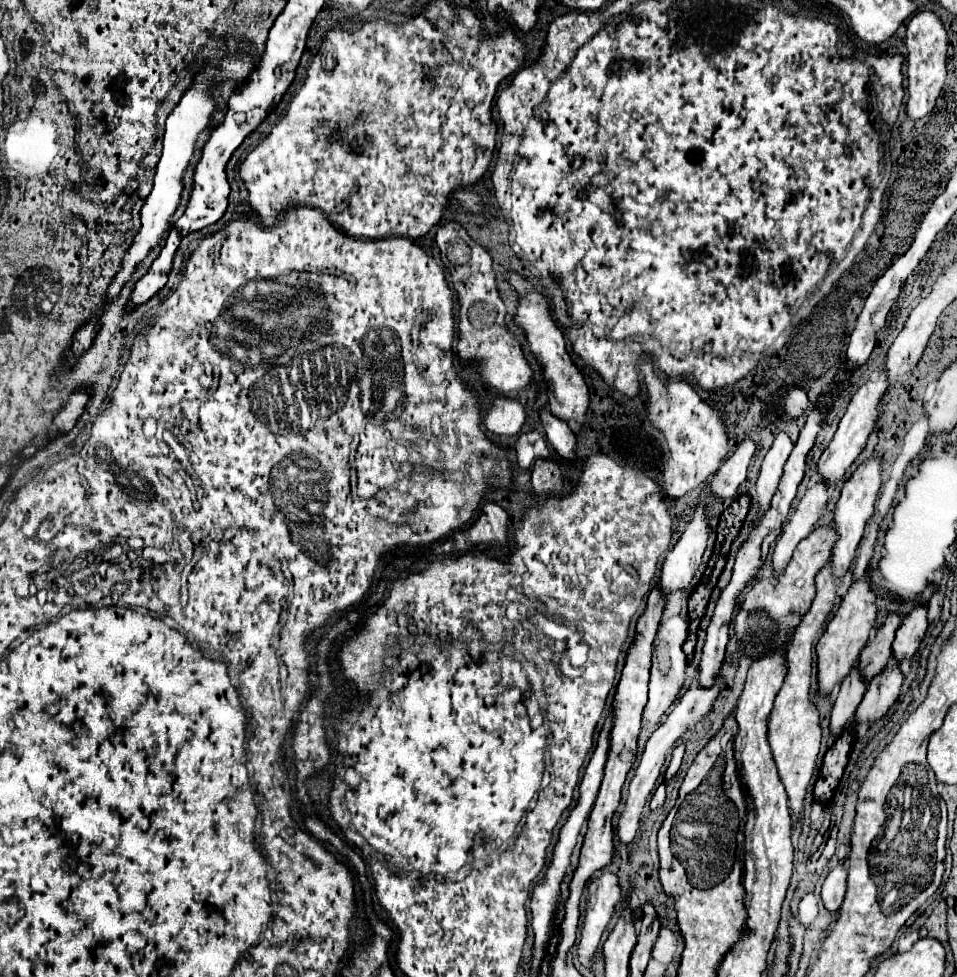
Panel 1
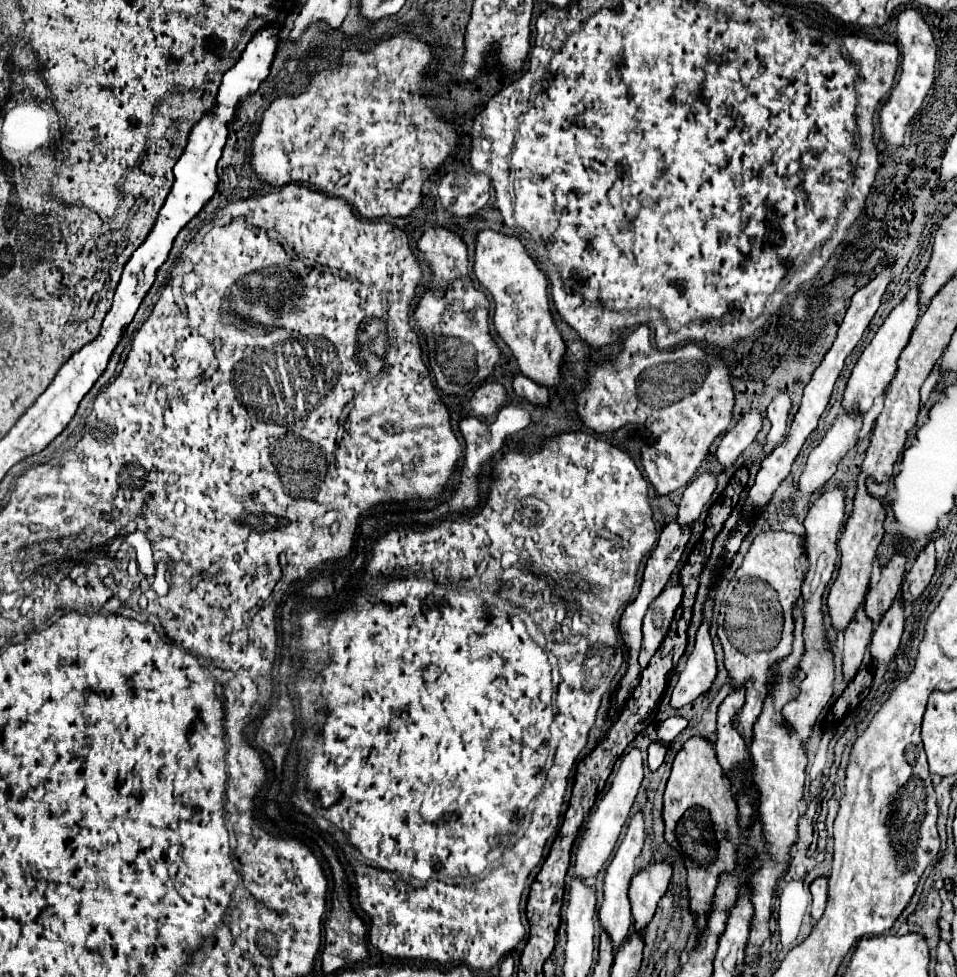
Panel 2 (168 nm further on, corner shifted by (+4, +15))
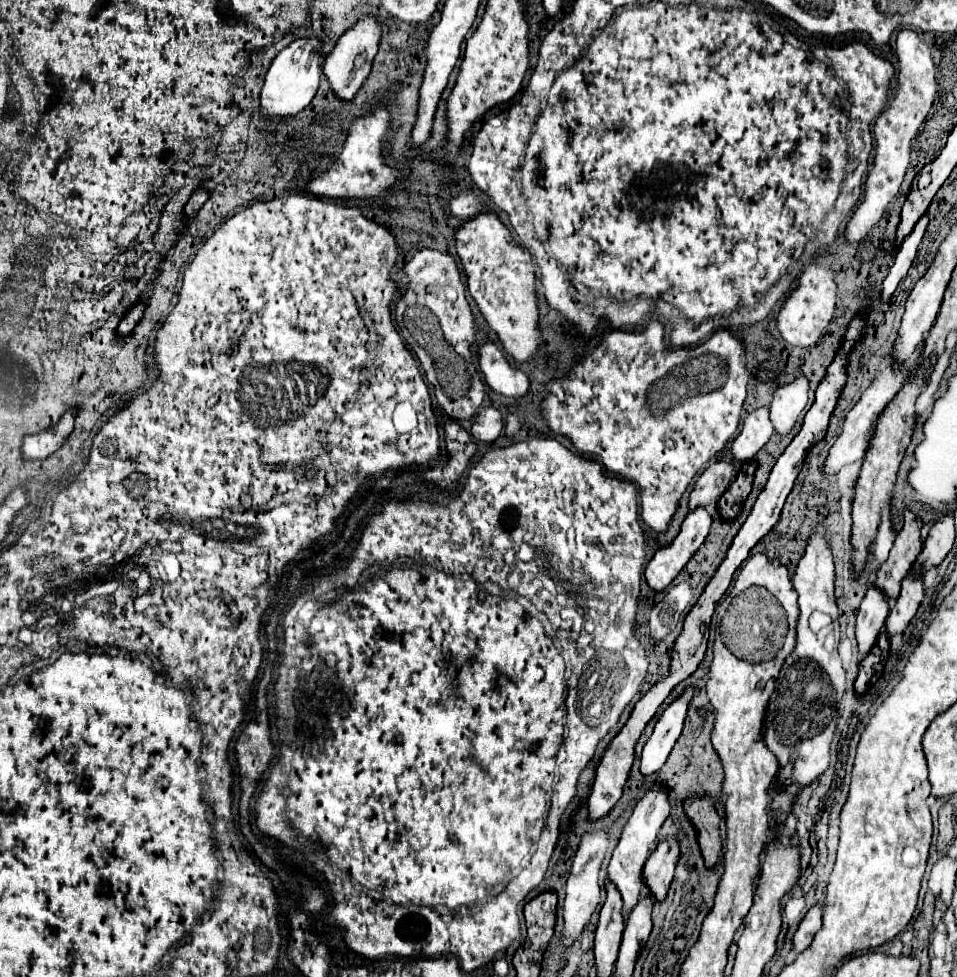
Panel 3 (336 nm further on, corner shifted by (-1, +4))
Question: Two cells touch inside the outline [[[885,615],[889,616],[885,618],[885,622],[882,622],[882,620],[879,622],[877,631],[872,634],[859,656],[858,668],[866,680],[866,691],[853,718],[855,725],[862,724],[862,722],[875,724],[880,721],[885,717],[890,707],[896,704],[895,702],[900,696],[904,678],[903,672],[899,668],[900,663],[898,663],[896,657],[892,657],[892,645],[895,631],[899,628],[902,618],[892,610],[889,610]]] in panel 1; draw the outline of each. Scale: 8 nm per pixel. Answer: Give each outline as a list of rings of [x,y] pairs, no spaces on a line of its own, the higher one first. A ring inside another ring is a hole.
[[[892,610],[885,615],[889,616],[885,618],[885,622],[879,622],[877,631],[872,634],[859,656],[858,668],[866,681],[881,673],[892,658],[895,631],[899,628],[902,618]]]
[[[892,657],[881,673],[866,681],[866,691],[855,712],[853,724],[875,724],[896,704],[904,680],[899,665],[896,657]]]

